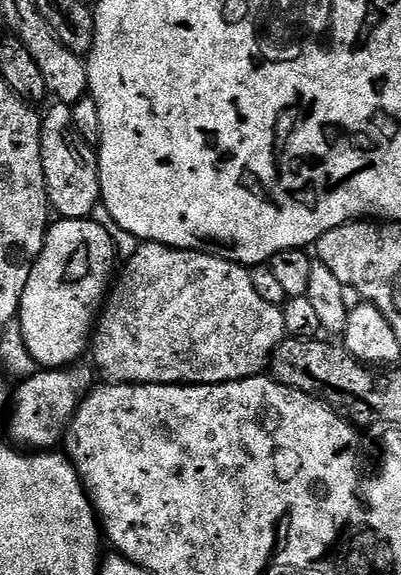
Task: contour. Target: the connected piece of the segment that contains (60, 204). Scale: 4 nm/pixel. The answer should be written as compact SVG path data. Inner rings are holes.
M69 103L53 105L42 119L42 163L50 205L62 218L90 218L102 201L98 150L78 130L73 107Z

